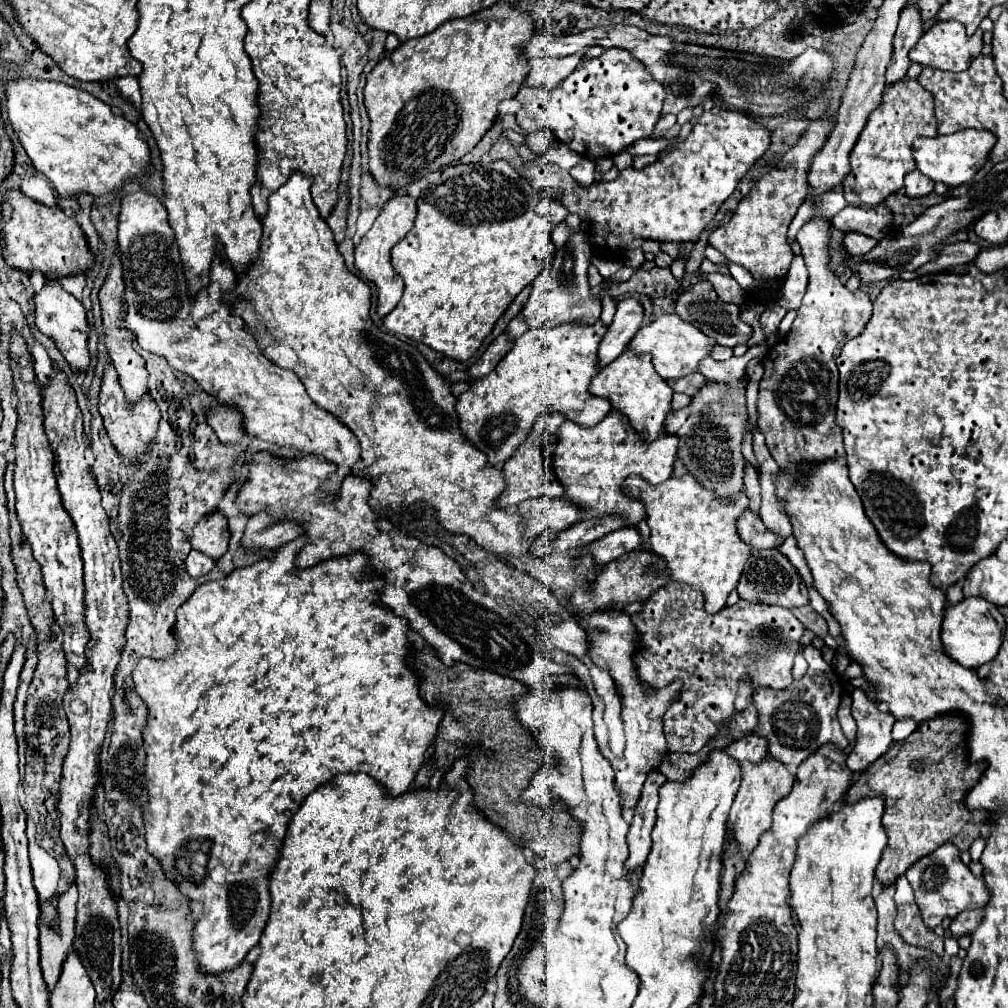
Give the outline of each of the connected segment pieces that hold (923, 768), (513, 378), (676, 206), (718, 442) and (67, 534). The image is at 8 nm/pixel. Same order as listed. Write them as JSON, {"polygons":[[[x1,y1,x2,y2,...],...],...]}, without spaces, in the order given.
{"polygons":[[[957,714,939,716,935,720,923,722,909,738,893,744,879,760,875,760,875,764,871,764,865,772,861,772,859,780,847,790,843,800,845,804,853,804,857,802,857,798,867,798,867,796,879,796,885,802,883,826,887,830,889,842,887,842,887,848,883,850,879,868,875,872,875,880,881,886,895,884,897,878,903,876,917,860,935,852,945,842,953,842,961,852,969,850,971,842,979,836,975,828,981,830,981,826,989,822,987,812,969,812,963,806,967,792,977,784,977,778,969,778,965,732,967,732,967,724]],[[561,324,555,328,531,328,515,340,511,352,497,364,497,368,473,380,471,388,457,398,457,412,465,436,483,452,491,464,503,464,527,440,535,420,561,412,567,420,583,426,595,426,611,404,607,398,593,396,589,382,597,372,597,348,607,332,607,324]],[[723,108,717,116,703,112,691,134,655,164,643,170,627,168,619,172,619,178,613,182,597,182,583,188,569,178,567,170,547,158,527,162,523,176,535,190,545,192,549,198,555,198,561,190,561,202,569,212,589,216,589,242,595,254,619,256,619,246,635,238,653,238,657,242,697,242,699,234,719,212,721,204,733,194,739,180,769,148,769,142,771,134,765,126,753,122,741,112]],[[707,380,707,388,695,394,687,408,671,412,663,424,667,432,675,432,681,438,679,460,685,462,685,468,697,476,705,488,715,490,717,496,733,496,743,490,741,438,745,430,751,430,745,408,745,386,747,380,735,384]],[[19,334,13,336,11,342,11,370,13,370,13,386,17,392,17,414,19,424,15,430,17,458,15,458,15,496,17,496,17,516,23,528,25,538,33,546,33,556,39,560,43,570,43,584,49,590,55,620,65,634,63,650,69,666,85,668,85,644,87,630,83,624,83,560,77,544,77,532,71,516,63,508,57,484,55,484,55,460,51,452,51,444,47,440,43,428,43,408,41,408,41,390,35,384,33,358,27,352,27,344]]]}

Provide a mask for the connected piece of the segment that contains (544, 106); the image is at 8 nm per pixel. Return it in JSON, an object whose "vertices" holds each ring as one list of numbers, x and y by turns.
{"vertices":[[609,48,587,64,579,64,573,74,559,84,559,96,555,96,555,90,521,86,515,98,521,102,517,124,525,132,543,128,587,160,597,160,619,154,639,138,651,134,661,116,665,90,631,52]]}

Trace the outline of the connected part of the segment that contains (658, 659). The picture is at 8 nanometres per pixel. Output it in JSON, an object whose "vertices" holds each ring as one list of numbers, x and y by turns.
{"vertices":[[679,582,659,588,645,602,645,608,631,618,643,644,635,660,643,680,651,686,667,686,675,678,683,680,679,698,665,712,665,738,671,752,687,754,699,752,723,722,729,724,729,734,735,740,755,732,757,708,753,698,743,712,735,712,733,706,739,680,749,676,753,692,757,688,787,688,793,682,791,668,805,632,793,612,781,606,739,600,723,612,707,614,703,592]]}

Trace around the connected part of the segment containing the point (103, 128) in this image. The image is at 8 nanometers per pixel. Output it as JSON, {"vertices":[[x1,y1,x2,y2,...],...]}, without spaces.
{"vertices":[[9,82,7,112,33,166,53,182,61,198,91,196,93,206,111,206,125,196,127,184,155,174,151,150,141,132,85,90,63,82]]}

